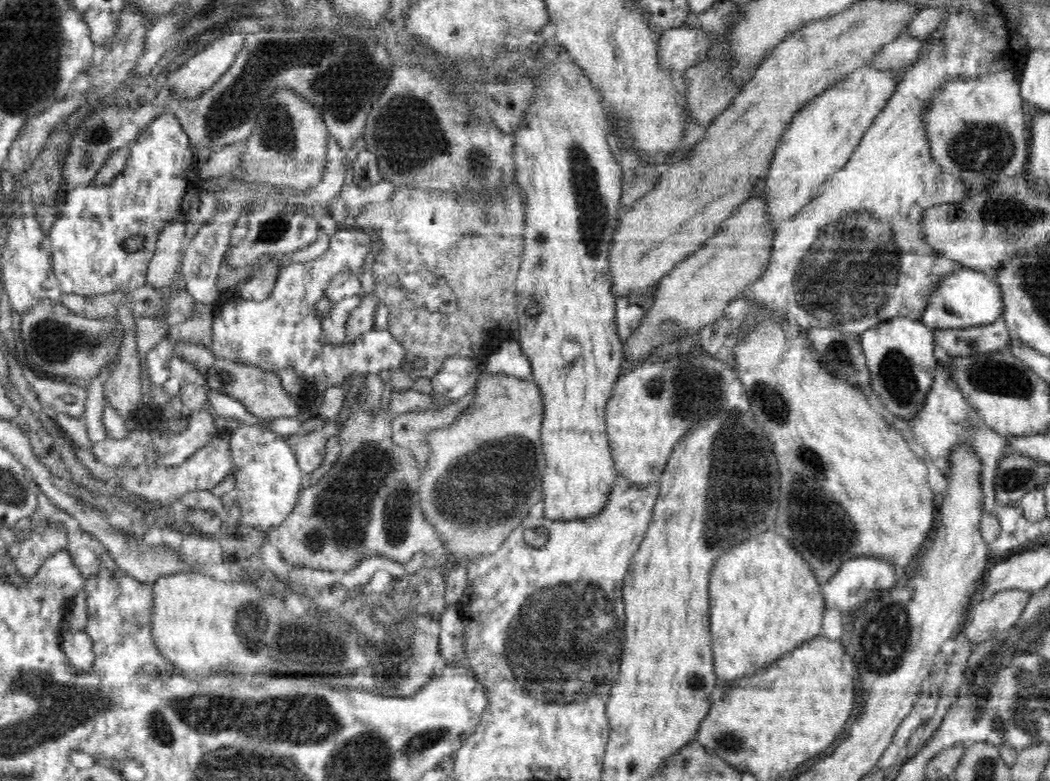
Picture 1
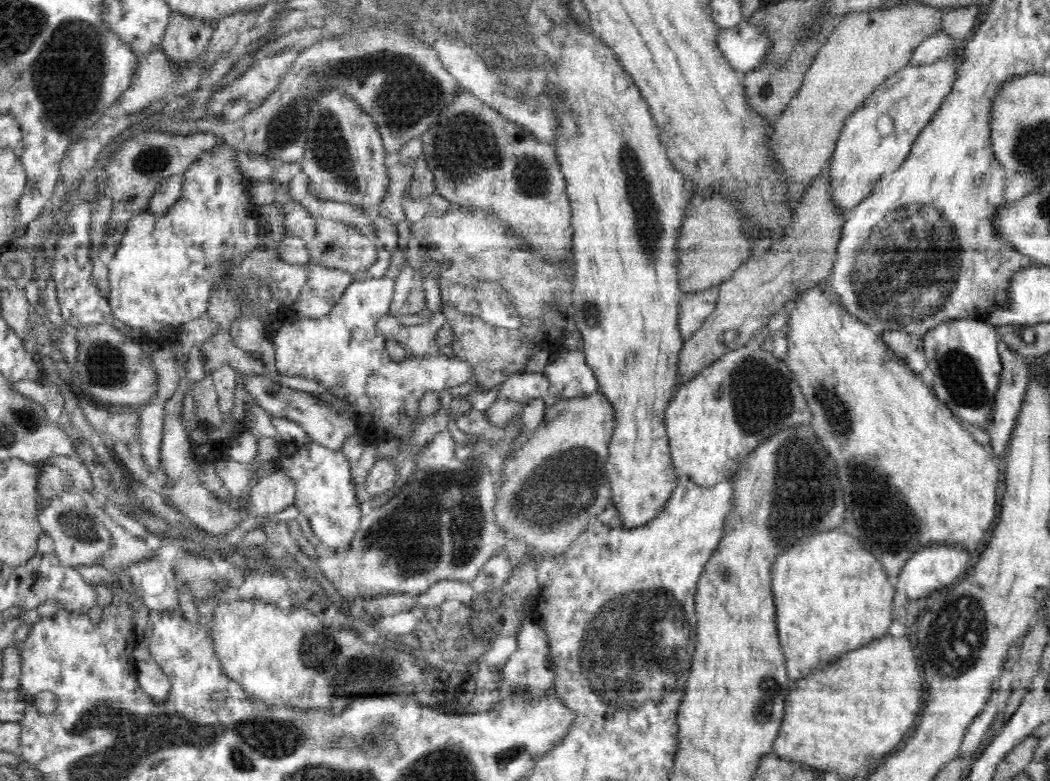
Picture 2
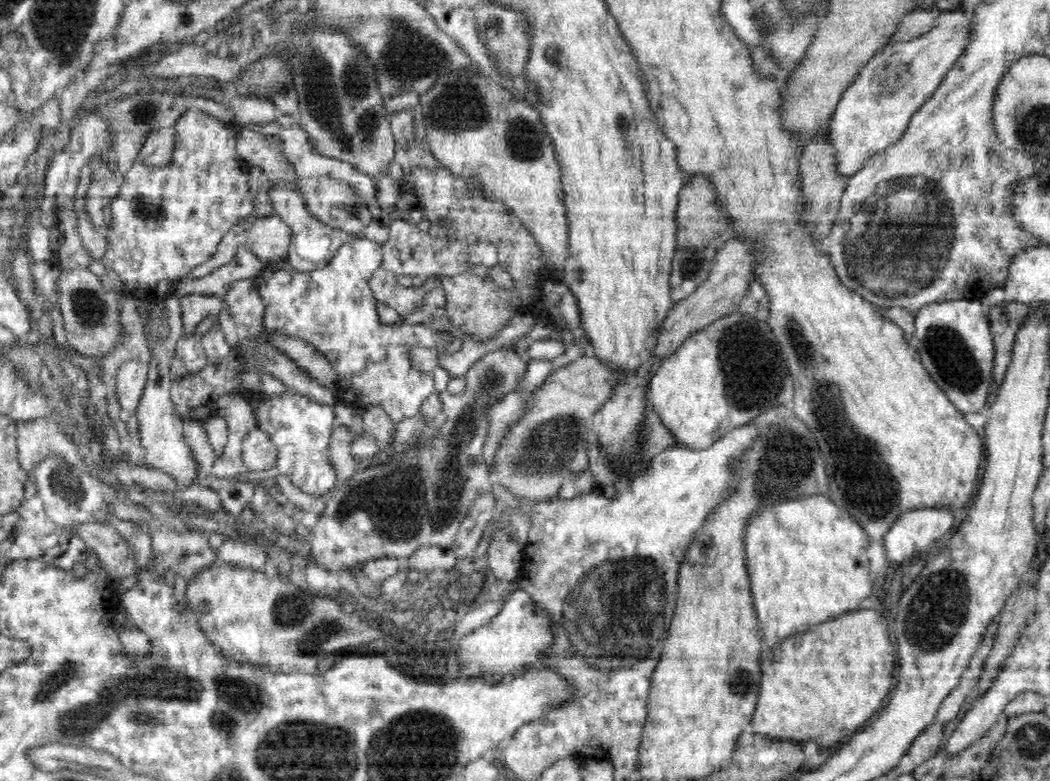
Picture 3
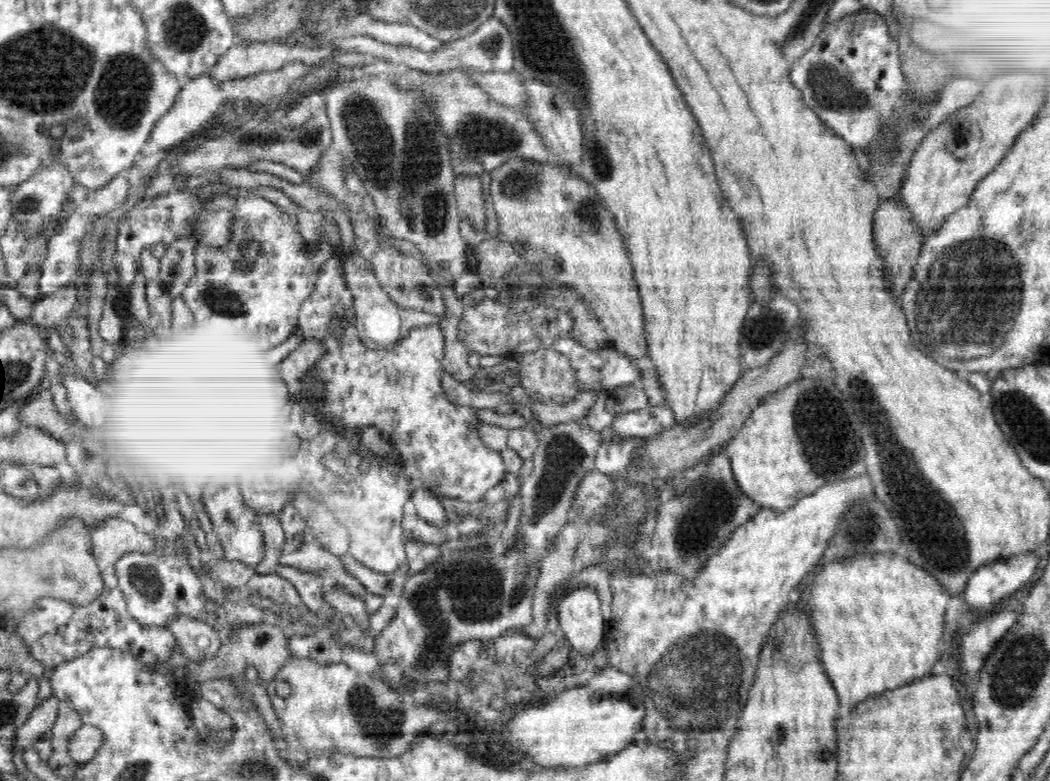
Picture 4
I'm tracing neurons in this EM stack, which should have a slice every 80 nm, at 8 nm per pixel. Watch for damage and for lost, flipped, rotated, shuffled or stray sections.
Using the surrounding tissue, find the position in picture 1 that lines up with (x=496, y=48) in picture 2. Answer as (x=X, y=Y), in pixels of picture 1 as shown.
(x=448, y=32)

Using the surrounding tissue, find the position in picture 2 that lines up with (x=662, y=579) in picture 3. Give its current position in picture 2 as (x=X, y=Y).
(x=682, y=610)

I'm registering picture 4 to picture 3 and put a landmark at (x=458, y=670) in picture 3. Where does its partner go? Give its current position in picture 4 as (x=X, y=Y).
(x=539, y=748)

